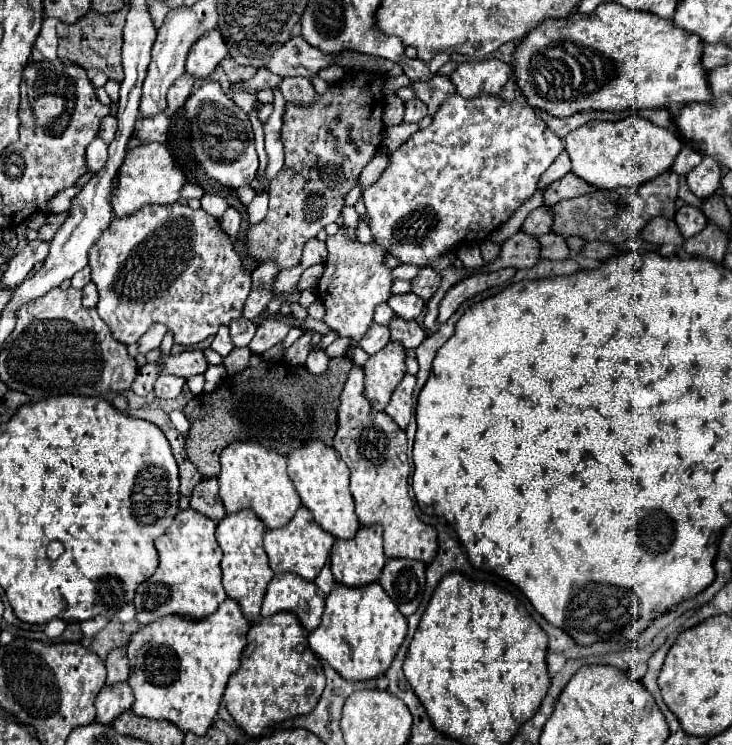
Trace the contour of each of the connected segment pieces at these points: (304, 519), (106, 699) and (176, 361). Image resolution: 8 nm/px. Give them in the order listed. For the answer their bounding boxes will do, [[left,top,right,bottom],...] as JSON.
[[265,507,333,581],[95,681,133,723],[161,349,209,379]]

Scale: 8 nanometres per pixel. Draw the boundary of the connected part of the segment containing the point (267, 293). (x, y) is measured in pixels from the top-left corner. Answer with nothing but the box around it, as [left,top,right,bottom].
[243,260,277,319]

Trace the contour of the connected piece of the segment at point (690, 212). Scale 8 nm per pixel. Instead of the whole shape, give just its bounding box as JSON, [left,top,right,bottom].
[675,205,707,239]

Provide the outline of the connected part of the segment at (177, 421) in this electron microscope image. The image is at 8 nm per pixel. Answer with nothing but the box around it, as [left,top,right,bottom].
[169,411,189,435]

